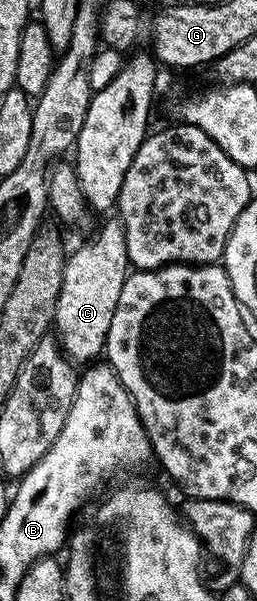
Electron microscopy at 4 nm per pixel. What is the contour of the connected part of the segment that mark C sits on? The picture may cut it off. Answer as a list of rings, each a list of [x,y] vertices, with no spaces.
[[[117,219],[107,222],[90,241],[68,254],[52,328],[70,361],[93,363],[104,354],[107,331],[111,331],[111,315],[115,315],[119,291],[123,291],[123,283],[130,272],[125,229]]]

